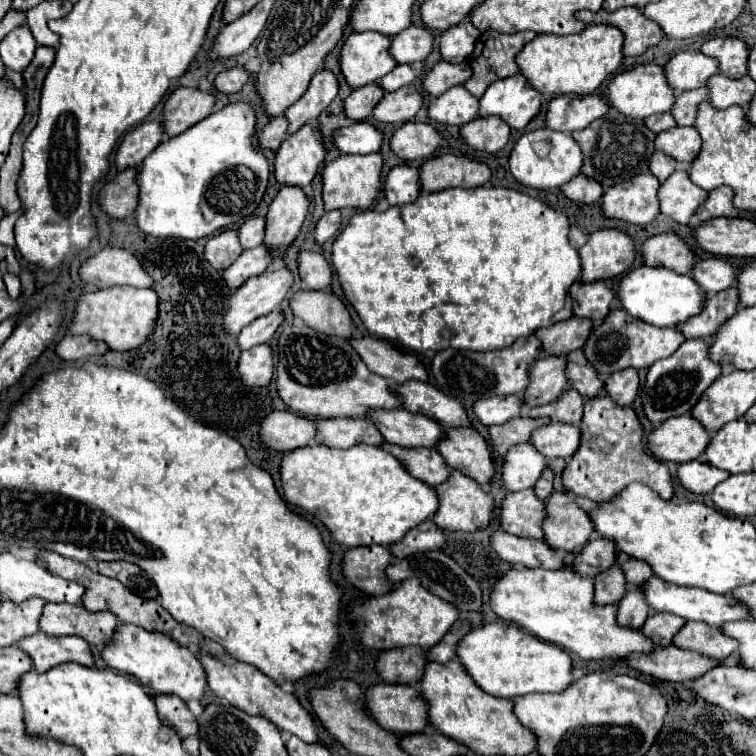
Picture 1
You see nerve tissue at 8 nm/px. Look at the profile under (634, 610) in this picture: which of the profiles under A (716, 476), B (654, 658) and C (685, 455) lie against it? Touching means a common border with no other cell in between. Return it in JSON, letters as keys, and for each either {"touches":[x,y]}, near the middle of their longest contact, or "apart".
{"A":"apart","B":"apart","C":"apart"}

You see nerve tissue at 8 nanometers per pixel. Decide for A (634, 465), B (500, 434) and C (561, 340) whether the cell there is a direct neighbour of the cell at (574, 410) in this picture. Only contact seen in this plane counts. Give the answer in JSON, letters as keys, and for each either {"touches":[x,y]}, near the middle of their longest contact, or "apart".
{"A":{"touches":[582,412]},"B":{"touches":[537,417]},"C":"apart"}

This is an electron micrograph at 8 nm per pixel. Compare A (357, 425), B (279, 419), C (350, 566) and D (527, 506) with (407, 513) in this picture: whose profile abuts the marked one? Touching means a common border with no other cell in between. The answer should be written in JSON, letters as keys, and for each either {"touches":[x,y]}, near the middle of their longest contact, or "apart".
{"A":{"touches":[347,447]},"B":{"touches":[299,447]},"C":{"touches":[367,545]},"D":"apart"}

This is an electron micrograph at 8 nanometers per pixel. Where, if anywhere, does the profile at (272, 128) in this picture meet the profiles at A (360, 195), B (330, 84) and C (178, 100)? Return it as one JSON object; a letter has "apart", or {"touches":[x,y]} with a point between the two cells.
{"A":"apart","B":{"touches":[287,123]},"C":"apart"}

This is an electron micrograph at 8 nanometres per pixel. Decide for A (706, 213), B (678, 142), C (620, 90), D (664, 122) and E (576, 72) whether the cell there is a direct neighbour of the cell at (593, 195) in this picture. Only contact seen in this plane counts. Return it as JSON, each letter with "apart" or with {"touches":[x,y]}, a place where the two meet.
{"A":"apart","B":"apart","C":"apart","D":"apart","E":"apart"}

